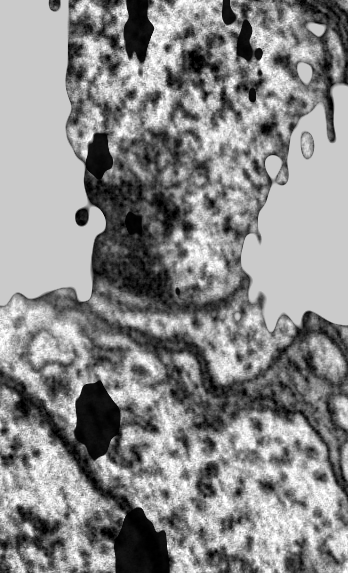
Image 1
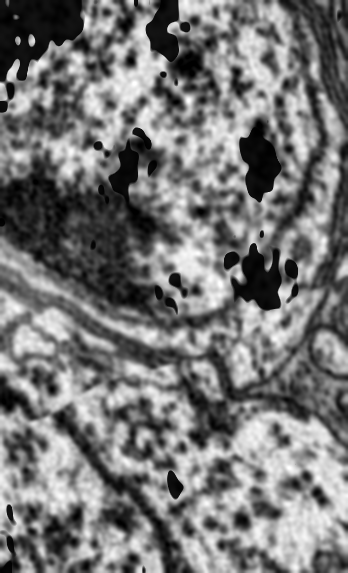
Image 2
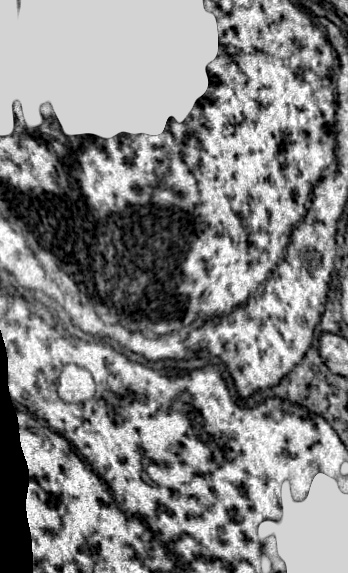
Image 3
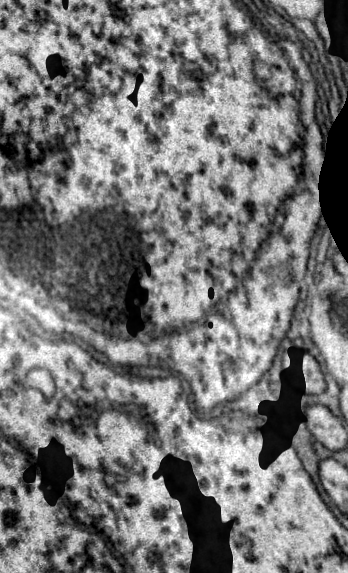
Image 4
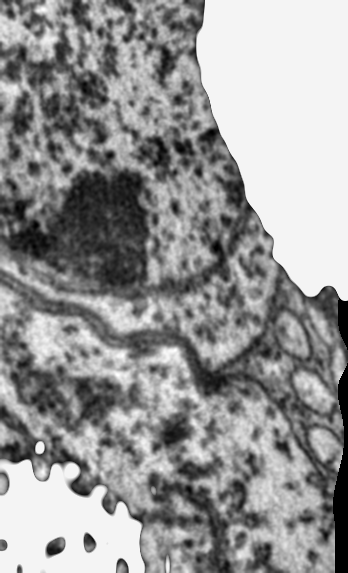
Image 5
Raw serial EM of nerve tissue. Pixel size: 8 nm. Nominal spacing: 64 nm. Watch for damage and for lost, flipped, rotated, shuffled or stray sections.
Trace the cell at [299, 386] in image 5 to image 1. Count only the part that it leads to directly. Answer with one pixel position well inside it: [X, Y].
[347, 415]

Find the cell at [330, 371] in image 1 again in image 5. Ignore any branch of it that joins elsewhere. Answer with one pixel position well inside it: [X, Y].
[291, 337]

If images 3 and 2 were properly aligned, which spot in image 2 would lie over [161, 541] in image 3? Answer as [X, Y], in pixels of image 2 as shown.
[143, 507]

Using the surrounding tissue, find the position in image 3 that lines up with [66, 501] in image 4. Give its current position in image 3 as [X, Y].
[105, 486]

